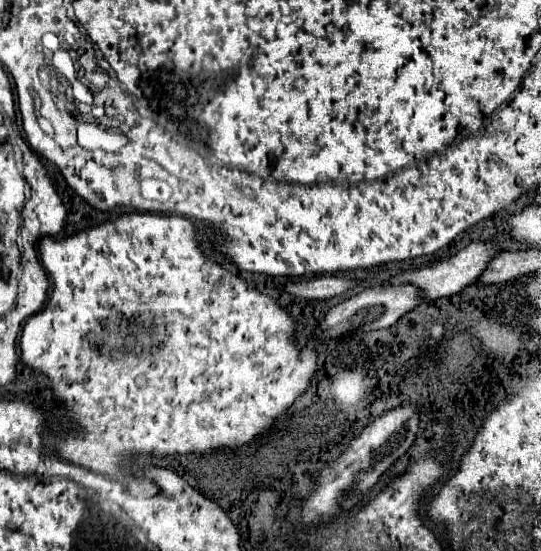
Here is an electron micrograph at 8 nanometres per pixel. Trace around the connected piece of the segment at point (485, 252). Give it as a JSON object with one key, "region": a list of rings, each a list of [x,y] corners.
{"region":[[[474,240],[466,248],[462,248],[456,256],[440,260],[434,266],[428,266],[428,268],[420,268],[420,270],[414,270],[414,272],[404,272],[400,276],[394,276],[390,280],[390,284],[394,284],[394,282],[400,282],[400,284],[410,282],[410,284],[420,288],[424,300],[436,300],[436,298],[452,296],[452,294],[460,292],[464,286],[476,282],[478,276],[486,270],[488,262],[492,262],[492,258],[498,256],[498,252],[500,252],[500,248],[496,246],[494,240]]]}

